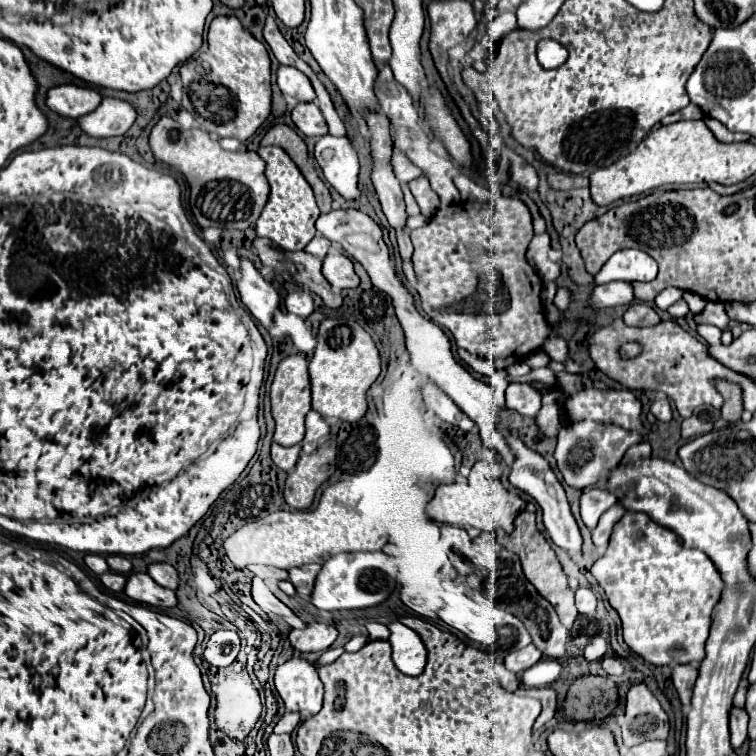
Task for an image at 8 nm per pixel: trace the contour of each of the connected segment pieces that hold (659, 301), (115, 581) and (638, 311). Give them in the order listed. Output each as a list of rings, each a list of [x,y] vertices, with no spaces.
[[[666,287],[654,301],[658,305],[658,309],[668,309],[672,303],[676,303],[678,299],[682,299],[682,289],[676,289],[676,287]]]
[[[108,571],[108,573],[102,573],[100,575],[100,581],[106,589],[114,591],[114,593],[120,593],[124,589],[124,583],[126,583],[126,577],[120,575],[120,573],[114,573],[114,571]]]
[[[636,303],[636,305],[630,305],[628,311],[624,313],[624,323],[632,327],[652,327],[660,323],[660,317],[650,305]]]

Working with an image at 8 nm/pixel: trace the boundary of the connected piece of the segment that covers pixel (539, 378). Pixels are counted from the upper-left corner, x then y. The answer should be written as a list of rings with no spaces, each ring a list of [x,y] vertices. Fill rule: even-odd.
[[[546,367],[542,369],[532,369],[526,377],[506,377],[508,383],[524,383],[524,385],[532,385],[534,383],[548,383],[548,385],[556,385],[556,379],[554,379],[554,373]]]

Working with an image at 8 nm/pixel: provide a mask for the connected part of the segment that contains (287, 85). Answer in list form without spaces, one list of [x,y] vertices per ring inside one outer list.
[[[278,67],[278,87],[284,95],[292,95],[296,97],[298,101],[314,101],[316,95],[314,95],[314,89],[310,85],[310,79],[294,69],[294,67]]]

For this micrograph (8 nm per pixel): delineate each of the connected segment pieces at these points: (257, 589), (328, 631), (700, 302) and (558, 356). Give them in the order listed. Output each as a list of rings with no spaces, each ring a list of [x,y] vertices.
[[[258,583],[258,585],[252,587],[252,595],[254,595],[256,603],[264,609],[264,613],[274,613],[274,615],[278,615],[278,617],[292,617],[292,615],[294,615],[294,613],[292,613],[280,599],[276,599],[262,583]]]
[[[308,623],[304,629],[292,629],[288,641],[296,651],[326,651],[338,637],[336,627],[326,623]]]
[[[684,293],[684,301],[688,303],[688,307],[690,307],[690,311],[694,313],[694,315],[698,315],[698,313],[702,313],[702,309],[704,309],[704,305],[706,305],[706,299],[704,297],[700,297],[700,295],[696,295],[696,293]]]
[[[552,335],[552,337],[544,343],[544,349],[542,349],[542,351],[546,351],[550,359],[560,361],[560,363],[568,357],[568,347],[566,347],[566,341],[564,341],[564,337],[560,337],[560,335]]]

